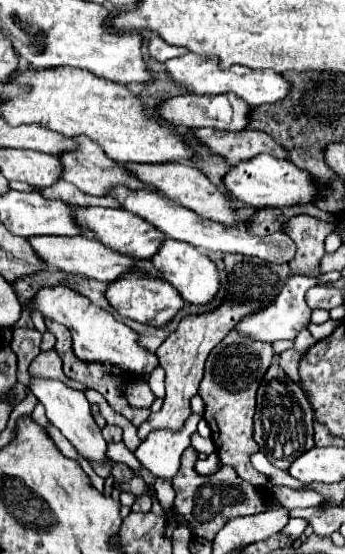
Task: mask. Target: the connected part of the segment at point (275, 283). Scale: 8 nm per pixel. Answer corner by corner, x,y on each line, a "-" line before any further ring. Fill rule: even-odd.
239,253
223,255
223,265
225,265
227,273
233,273
233,275
229,275
227,293
225,293
223,303
207,313
185,315
181,319
181,323
177,325
177,329
161,343
161,347
155,353
161,367
165,369
167,393
163,399
161,411
151,413
149,419
139,425
139,429
137,429
139,439
145,439
155,429
171,429
171,431
183,429
183,423
191,415
191,397
197,395
197,391
199,391
205,361
207,361
211,349
221,343
221,339
229,333
233,323
241,319
241,315
259,311
263,305
269,305
279,295
279,291
285,285
287,269
289,269
289,265
273,265
273,263
261,261
259,257
247,257
247,255
239,255

